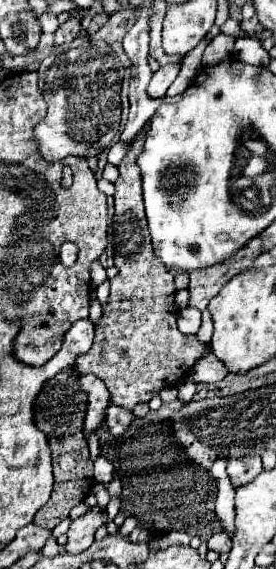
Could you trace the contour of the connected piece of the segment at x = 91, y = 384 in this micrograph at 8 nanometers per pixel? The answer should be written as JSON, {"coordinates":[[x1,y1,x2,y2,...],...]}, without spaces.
{"coordinates":[[94,374,80,376,78,388,88,398,88,402,86,402,86,420,84,420,84,434,88,436,90,432,94,432,100,426,100,422,104,418,104,412,110,404,110,394,108,394,104,382,100,378,94,378]]}

